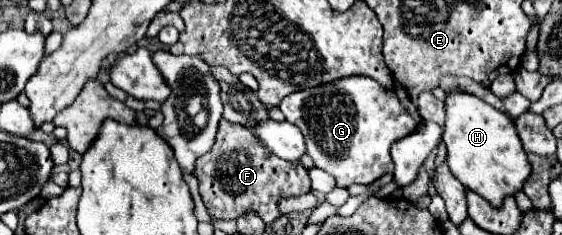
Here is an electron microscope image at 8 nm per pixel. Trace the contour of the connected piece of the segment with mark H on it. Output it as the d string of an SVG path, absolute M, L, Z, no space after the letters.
M453 92L447 96L447 122L443 134L447 146L447 166L459 182L499 208L507 196L523 190L531 174L531 164L521 146L511 120L477 96Z

